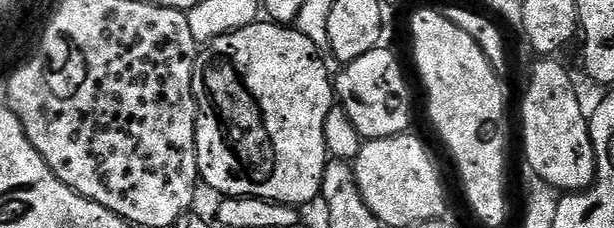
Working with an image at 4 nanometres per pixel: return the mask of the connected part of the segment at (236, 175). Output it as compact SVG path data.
M263 19L253 25L246 25L232 33L214 37L200 48L195 58L195 74L193 75L192 91L195 92L195 103L199 106L199 122L197 123L197 163L202 184L216 189L223 197L260 197L266 201L276 201L282 205L304 207L311 200L318 198L323 192L323 176L329 160L325 147L325 115L336 104L335 87L332 74L327 74L327 65L323 62L324 54L298 28L277 25Z

